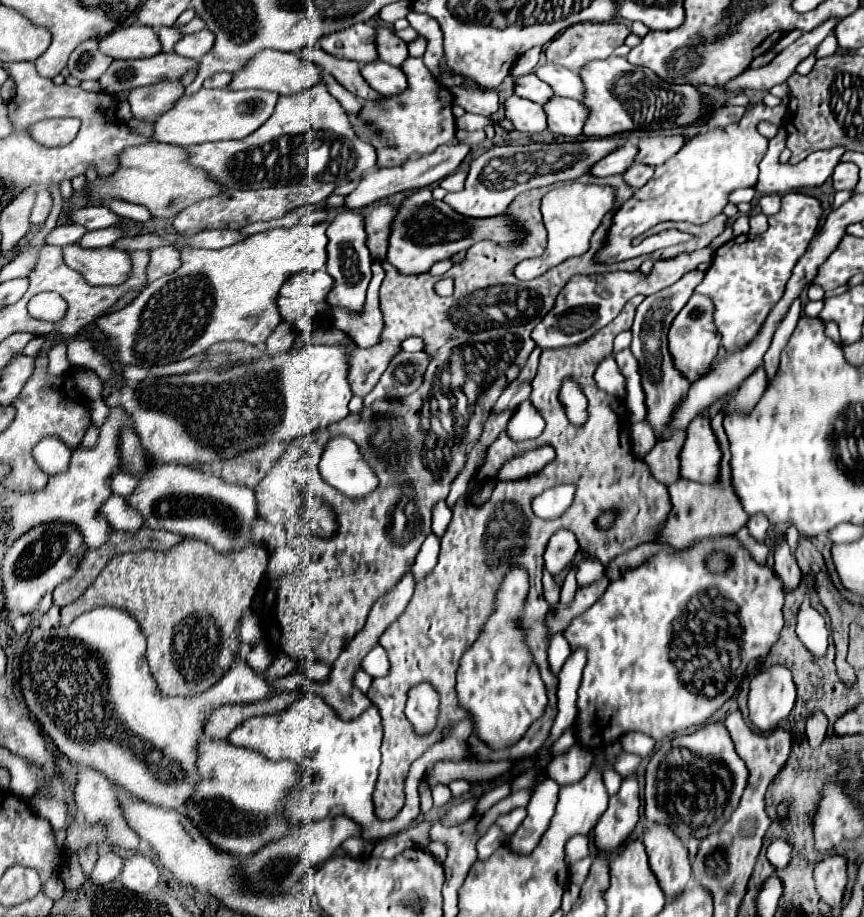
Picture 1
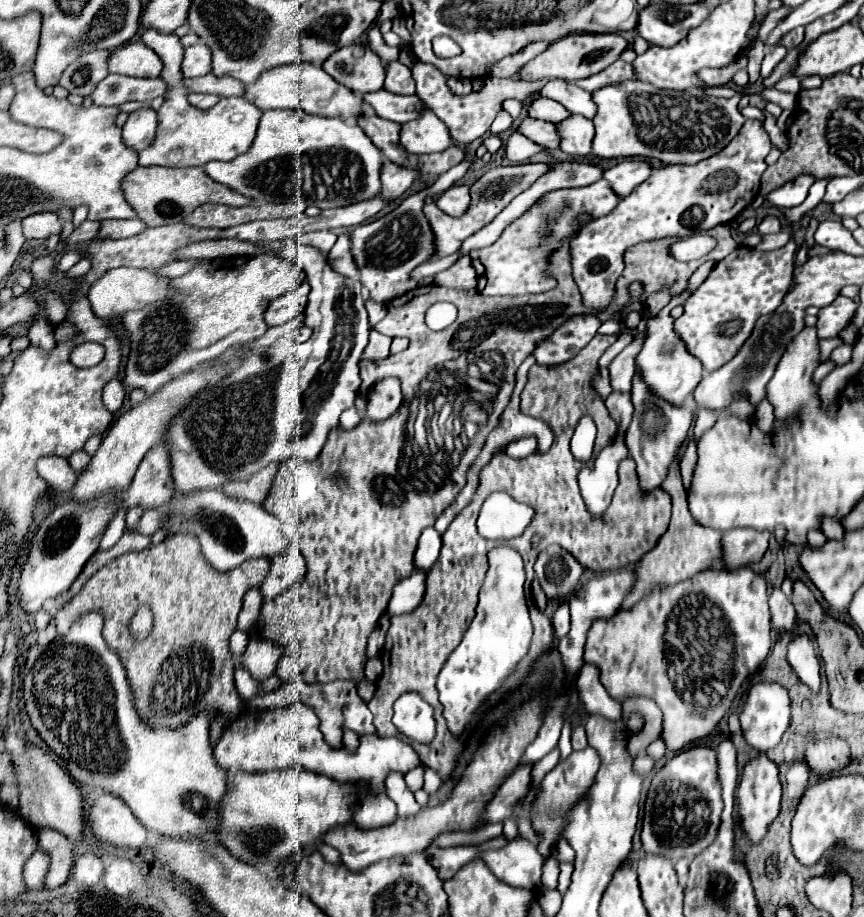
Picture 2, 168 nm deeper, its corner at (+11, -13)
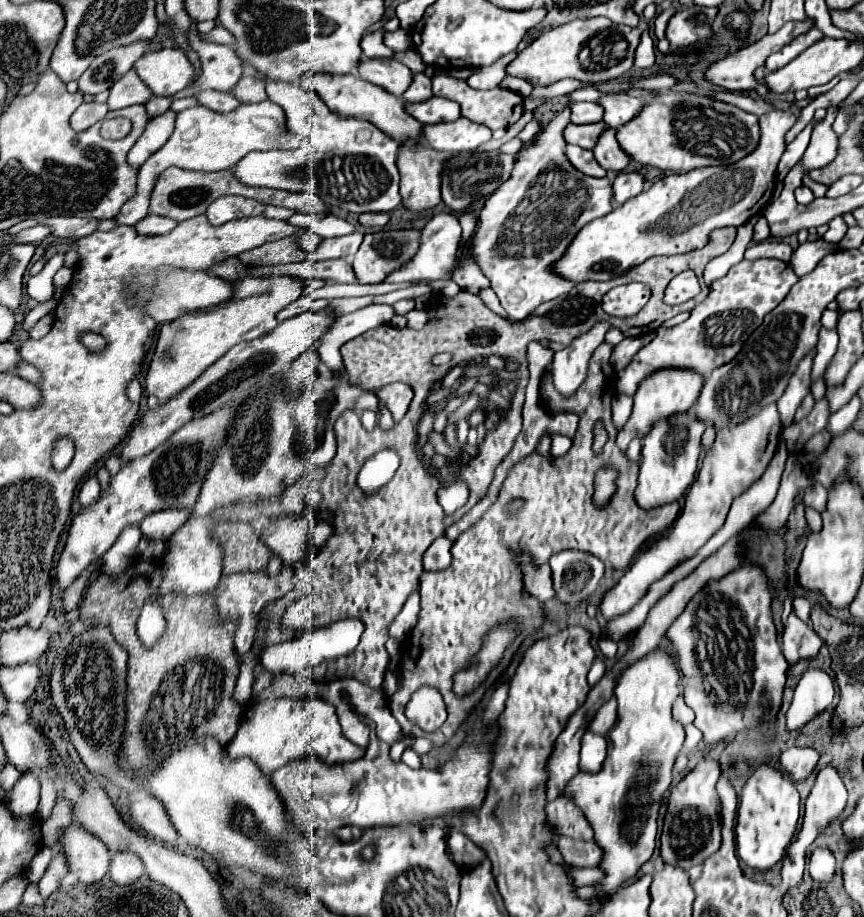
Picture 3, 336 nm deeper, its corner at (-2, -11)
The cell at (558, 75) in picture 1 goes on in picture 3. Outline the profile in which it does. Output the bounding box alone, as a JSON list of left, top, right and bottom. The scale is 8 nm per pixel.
[599,94,645,128]

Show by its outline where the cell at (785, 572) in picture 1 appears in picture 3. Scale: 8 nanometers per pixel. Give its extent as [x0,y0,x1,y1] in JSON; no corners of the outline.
[781,614,823,666]

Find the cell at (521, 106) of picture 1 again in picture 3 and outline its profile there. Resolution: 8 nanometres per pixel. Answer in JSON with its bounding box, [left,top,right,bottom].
[565,122,609,150]

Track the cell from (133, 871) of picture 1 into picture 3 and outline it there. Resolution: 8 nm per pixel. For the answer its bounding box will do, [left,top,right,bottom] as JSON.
[109,852,145,886]

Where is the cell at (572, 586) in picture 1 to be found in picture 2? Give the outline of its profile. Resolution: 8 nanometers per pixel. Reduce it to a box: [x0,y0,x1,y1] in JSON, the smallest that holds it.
[552,602,570,638]

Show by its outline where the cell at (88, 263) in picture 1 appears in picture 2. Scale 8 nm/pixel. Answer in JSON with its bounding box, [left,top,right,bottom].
[86,268,170,320]

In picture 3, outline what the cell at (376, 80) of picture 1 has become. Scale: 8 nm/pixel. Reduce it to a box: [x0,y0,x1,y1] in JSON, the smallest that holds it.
[405,96,461,124]

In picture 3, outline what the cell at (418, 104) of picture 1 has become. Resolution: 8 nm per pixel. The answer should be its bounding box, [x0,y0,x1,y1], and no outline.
[423,118,491,152]

